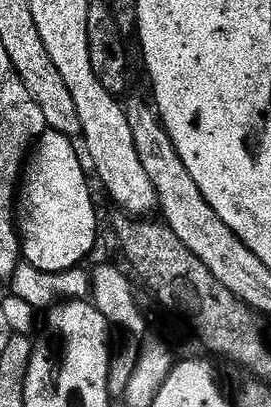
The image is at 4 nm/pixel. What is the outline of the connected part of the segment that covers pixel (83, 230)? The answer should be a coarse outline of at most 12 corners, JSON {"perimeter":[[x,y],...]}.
{"perimeter":[[44,131],[17,195],[21,255],[78,268],[95,243],[88,172]]}

